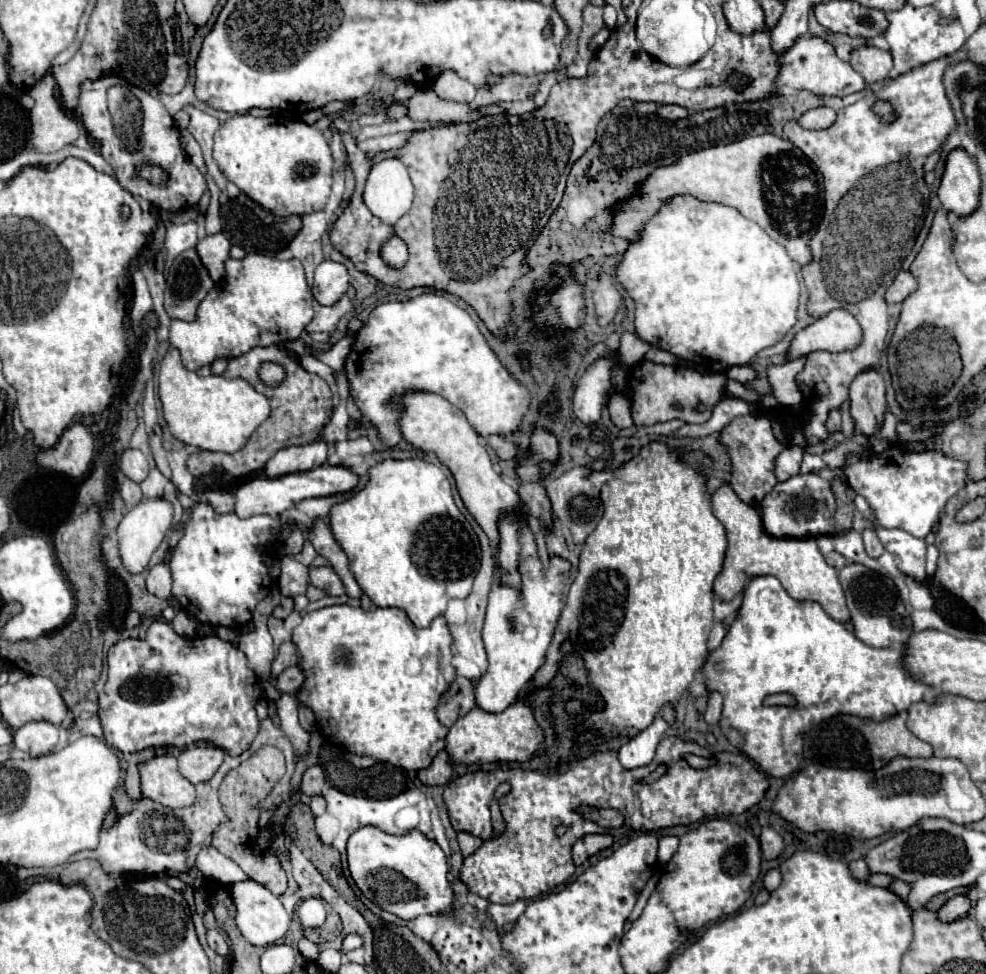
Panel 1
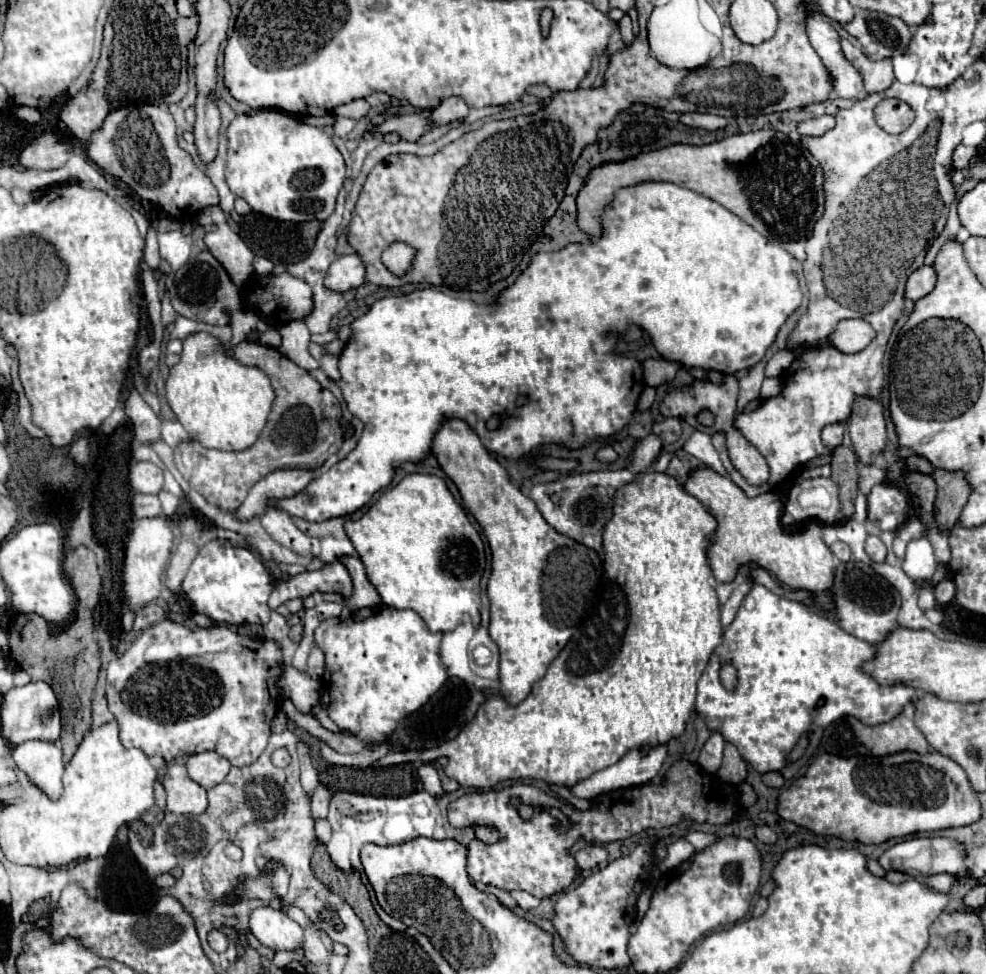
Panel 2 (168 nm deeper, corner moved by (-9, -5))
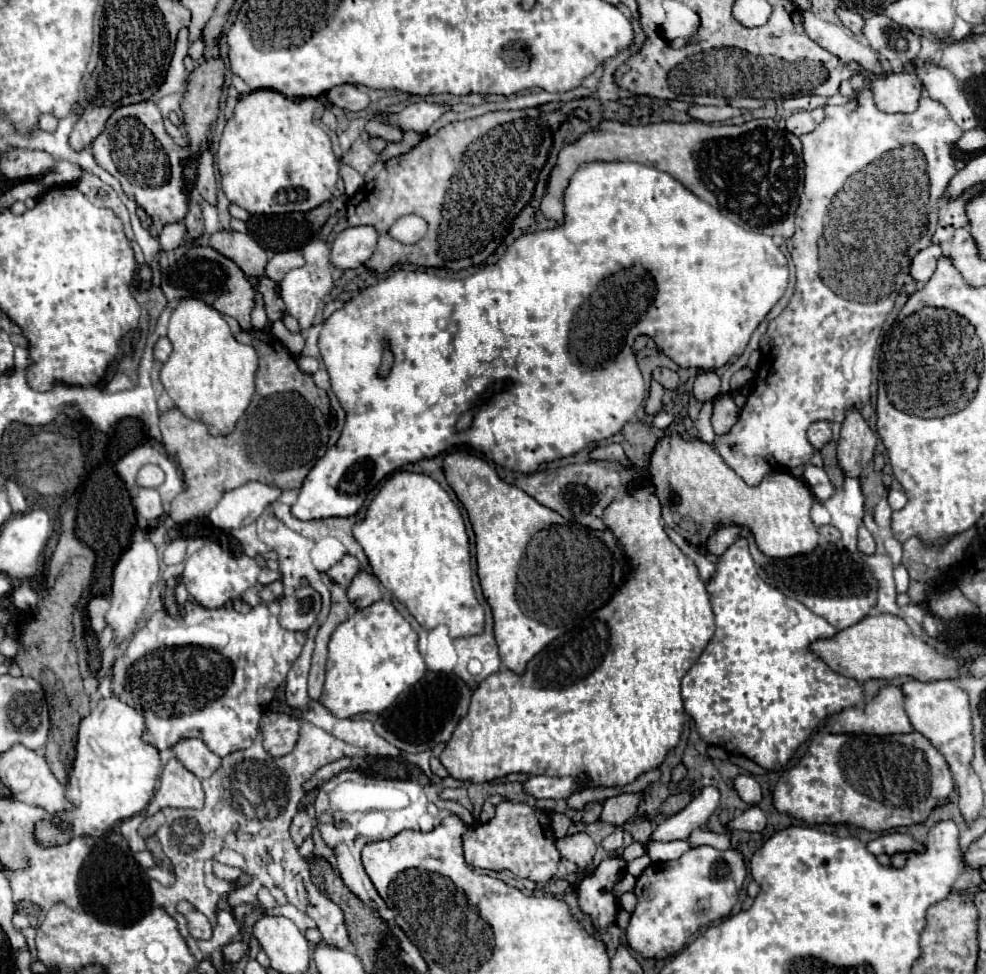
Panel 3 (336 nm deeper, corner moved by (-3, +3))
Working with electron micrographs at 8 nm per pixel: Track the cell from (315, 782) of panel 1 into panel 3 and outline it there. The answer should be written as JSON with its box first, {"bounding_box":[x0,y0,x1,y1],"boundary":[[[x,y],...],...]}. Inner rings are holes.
{"bounding_box":[291,809,313,845],"boundary":[[[301,809],[297,811],[297,815],[293,817],[293,823],[291,823],[291,837],[295,841],[295,845],[301,845],[303,839],[307,835],[311,835],[313,831],[313,817],[309,815],[307,809]]]}

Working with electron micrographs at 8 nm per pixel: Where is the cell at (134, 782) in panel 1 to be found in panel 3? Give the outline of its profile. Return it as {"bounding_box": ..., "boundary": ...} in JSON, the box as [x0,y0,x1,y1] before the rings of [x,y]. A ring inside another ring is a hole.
{"bounding_box":[139,811,165,837],"boundary":[[[157,811],[155,815],[145,817],[145,821],[143,821],[141,827],[139,827],[139,833],[141,833],[143,837],[149,837],[149,835],[153,835],[163,823],[165,823],[165,815],[163,815],[161,811]]]}

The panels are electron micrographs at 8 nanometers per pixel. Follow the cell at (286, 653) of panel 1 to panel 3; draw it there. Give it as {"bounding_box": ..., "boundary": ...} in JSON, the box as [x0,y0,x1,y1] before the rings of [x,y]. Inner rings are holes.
{"bounding_box":[279,585,321,631],"boundary":[[[309,585],[297,589],[295,597],[281,599],[279,623],[289,631],[305,631],[317,619],[321,609],[321,597]]]}

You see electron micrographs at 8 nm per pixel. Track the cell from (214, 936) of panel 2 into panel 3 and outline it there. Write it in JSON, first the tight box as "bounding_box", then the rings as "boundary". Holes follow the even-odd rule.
{"bounding_box":[177,901,213,939],"boundary":[[[181,901],[177,909],[187,917],[189,933],[191,933],[195,939],[211,939],[213,929],[211,929],[211,923],[207,921],[205,915],[201,915],[201,913],[195,911],[195,909],[191,909],[189,903],[185,903],[185,901]]]}

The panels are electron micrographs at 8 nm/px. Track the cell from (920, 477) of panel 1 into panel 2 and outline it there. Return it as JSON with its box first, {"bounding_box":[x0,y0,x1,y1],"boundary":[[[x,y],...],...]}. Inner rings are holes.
{"bounding_box":[869,483,911,531],"boundary":[[[885,483],[875,485],[869,493],[869,521],[875,523],[883,531],[897,531],[903,525],[903,521],[907,519],[909,507],[911,507],[909,495],[899,489],[889,489],[889,485],[885,485]]]}

